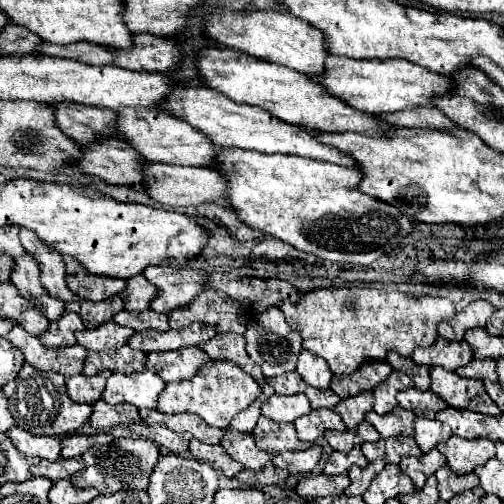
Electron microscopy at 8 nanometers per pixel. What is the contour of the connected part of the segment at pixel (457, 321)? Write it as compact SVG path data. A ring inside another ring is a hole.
M477 300L470 303L466 309L457 312L450 325L446 321L442 321L438 325L438 335L444 339L460 339L462 337L462 329L470 329L470 327L486 327L486 323L490 321L490 315L494 313L494 307L486 300Z

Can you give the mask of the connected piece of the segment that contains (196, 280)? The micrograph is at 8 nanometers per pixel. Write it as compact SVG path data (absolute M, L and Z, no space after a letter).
M148 267L142 275L158 289L156 297L150 301L150 309L164 313L188 305L202 291L202 285L208 283L202 271L182 267Z

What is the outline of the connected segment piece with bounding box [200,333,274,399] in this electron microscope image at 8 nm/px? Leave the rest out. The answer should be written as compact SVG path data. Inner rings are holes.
M216 333L210 341L204 341L200 345L200 349L210 359L232 359L232 361L236 361L262 387L262 395L260 397L268 399L270 395L274 395L274 389L264 381L264 375L262 375L260 367L248 357L246 341L244 341L242 335L238 335L238 333Z

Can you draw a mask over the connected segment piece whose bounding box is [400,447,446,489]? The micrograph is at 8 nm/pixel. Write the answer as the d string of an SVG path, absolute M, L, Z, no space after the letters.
M436 447L430 449L428 453L422 453L420 457L402 457L402 461L400 461L402 473L408 475L418 489L424 487L424 481L428 475L436 473L436 469L440 469L444 465L446 465L444 455Z

